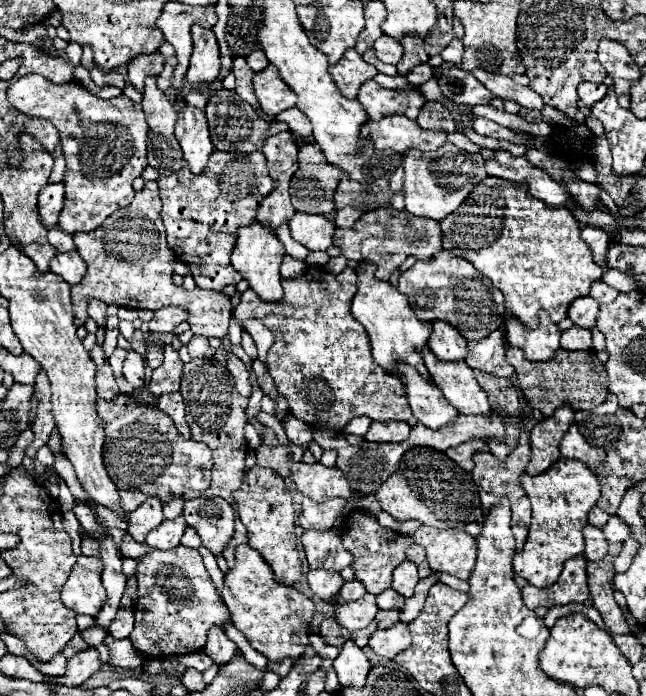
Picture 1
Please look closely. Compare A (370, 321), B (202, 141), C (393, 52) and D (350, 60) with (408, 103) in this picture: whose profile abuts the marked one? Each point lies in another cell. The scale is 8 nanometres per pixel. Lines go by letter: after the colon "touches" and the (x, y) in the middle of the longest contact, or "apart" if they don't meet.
A: apart
B: apart
C: apart
D: touches (361, 86)

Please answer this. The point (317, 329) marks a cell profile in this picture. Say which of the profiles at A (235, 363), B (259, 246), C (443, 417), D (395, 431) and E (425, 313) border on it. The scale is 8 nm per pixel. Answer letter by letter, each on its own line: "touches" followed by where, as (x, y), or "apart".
A: apart
B: touches (267, 300)
C: touches (403, 393)
D: touches (389, 420)
E: apart

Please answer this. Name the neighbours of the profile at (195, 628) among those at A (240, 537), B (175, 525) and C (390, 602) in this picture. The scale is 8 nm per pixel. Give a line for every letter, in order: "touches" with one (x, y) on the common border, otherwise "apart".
A: apart
B: touches (164, 549)
C: apart

